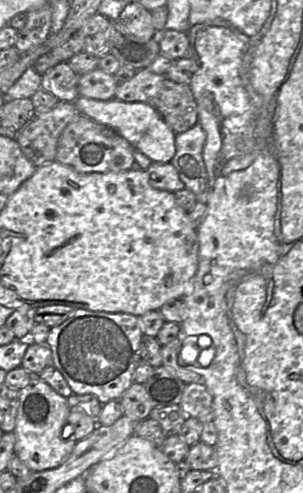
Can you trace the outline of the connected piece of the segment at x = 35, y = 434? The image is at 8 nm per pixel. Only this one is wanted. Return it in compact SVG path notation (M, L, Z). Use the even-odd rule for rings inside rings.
M32 376L18 396L19 407L14 433L14 454L30 469L43 471L61 465L71 454L76 441L63 439L62 429L67 424L72 401L56 392L38 376Z

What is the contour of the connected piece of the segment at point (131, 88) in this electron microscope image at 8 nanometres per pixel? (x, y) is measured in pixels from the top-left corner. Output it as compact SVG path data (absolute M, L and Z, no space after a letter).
M148 67L137 70L129 80L119 83L115 99L124 102L143 102L153 106L166 74L155 74Z

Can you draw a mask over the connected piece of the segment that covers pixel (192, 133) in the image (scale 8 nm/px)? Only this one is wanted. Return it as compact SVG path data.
M199 122L185 132L175 135L175 154L172 165L185 188L192 191L196 200L207 205L209 195L208 174L203 160L206 133Z

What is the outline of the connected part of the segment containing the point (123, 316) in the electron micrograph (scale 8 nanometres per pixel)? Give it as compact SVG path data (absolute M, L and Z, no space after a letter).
M74 309L72 315L62 324L50 329L46 345L52 352L52 365L66 379L74 395L91 394L105 404L110 400L120 400L124 392L134 382L134 372L141 358L143 332L141 317L129 313L109 313Z

